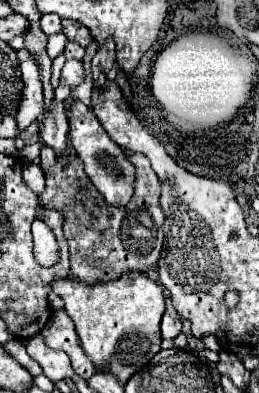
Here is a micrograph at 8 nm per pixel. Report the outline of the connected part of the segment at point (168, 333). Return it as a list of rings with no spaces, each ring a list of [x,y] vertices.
[[[165,313],[163,321],[161,321],[161,337],[163,339],[175,339],[179,333],[181,333],[181,321],[173,319],[171,315]]]

